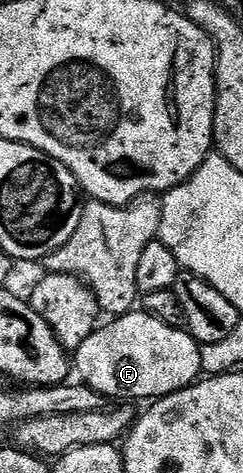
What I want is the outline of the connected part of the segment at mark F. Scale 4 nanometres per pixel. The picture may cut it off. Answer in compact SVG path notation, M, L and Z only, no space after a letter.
M135 309L129 315L111 318L109 322L107 327L102 325L95 329L88 337L88 341L84 341L84 345L80 345L80 349L72 355L72 363L77 374L78 371L82 374L81 382L92 390L111 400L118 399L114 401L134 401L130 399L157 401L165 395L182 391L203 374L202 349L189 331L168 325L141 309Z

